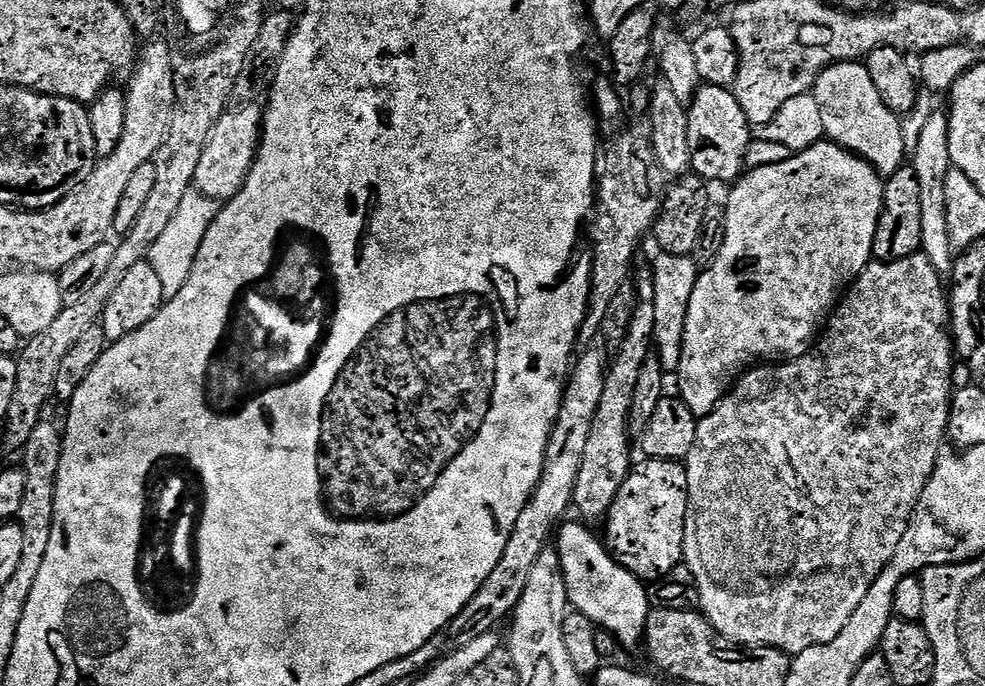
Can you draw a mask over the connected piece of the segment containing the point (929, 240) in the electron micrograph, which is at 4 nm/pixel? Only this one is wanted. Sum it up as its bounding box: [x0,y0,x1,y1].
[914,111,954,274]

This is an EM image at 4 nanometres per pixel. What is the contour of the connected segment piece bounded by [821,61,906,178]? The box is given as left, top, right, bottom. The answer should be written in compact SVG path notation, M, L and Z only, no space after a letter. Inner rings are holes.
M859 61L837 62L823 74L825 95L823 103L828 109L834 125L838 126L836 132L848 142L847 147L859 157L863 156L885 177L892 177L905 163L906 142L904 132L900 124L901 118L895 111L890 109L881 92L876 88L874 80L865 63ZM832 88L844 88L842 92L834 92ZM852 102L852 106L848 106ZM868 142L874 142L874 146L868 147Z

